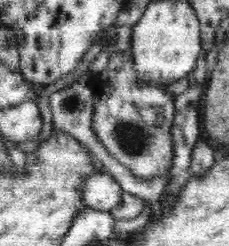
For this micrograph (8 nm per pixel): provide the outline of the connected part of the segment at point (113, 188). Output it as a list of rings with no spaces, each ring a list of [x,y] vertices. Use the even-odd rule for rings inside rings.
[[[101,171],[85,179],[80,195],[88,209],[112,211],[122,204],[123,190],[116,180]]]

